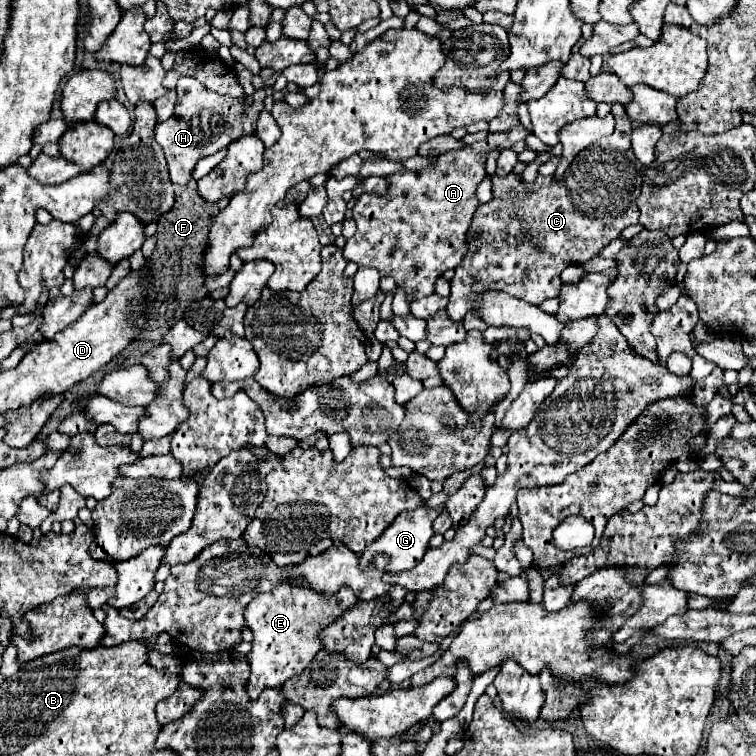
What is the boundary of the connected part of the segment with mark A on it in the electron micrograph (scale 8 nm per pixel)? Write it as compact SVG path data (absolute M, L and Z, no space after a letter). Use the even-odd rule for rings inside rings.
M517 125L507 133L493 133L485 141L439 155L431 167L387 177L391 189L385 197L369 193L359 195L353 205L357 233L347 239L343 257L357 265L373 267L383 277L393 277L397 287L405 291L407 301L431 295L435 281L447 269L457 267L467 253L465 235L479 205L475 189L487 175L487 153L491 149L509 149L525 137L527 131L523 125Z

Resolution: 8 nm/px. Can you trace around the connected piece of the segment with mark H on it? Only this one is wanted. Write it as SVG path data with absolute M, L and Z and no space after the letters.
M181 77L177 81L175 111L167 121L157 123L155 129L155 139L163 147L171 181L177 185L187 185L187 181L191 179L191 171L201 157L213 155L225 149L231 141L255 133L259 113L263 111L263 99L265 91L255 91L253 103L247 105L247 97L233 99L229 95L219 95L205 89L205 85L191 77Z

